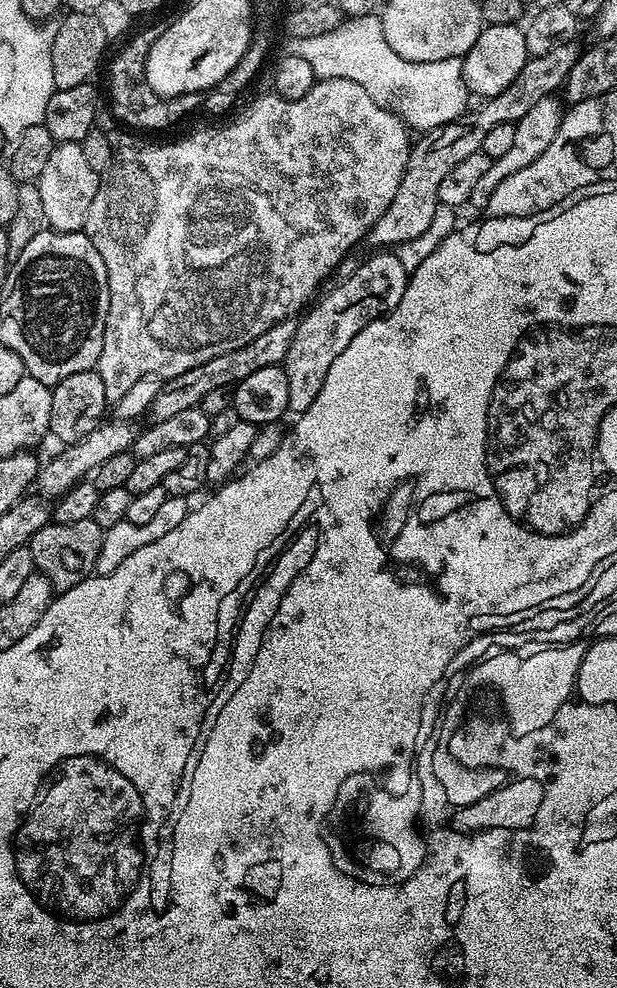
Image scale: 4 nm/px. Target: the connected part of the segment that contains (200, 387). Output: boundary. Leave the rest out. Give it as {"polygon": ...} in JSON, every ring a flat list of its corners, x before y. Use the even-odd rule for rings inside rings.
{"polygon":[[292,318,278,322,274,326,270,326,270,330,266,330,266,334,258,334,258,338,254,338,254,342,246,342,246,346,242,346,238,350,230,350,230,354,218,354,218,358,214,358,208,364,203,364,192,372,175,376,173,380,167,381,158,390,158,398,154,398,150,409,151,419,153,421,165,420,171,418,173,414,182,414,182,410,197,407,200,400,206,398,206,393,218,386,232,388,246,378,250,378,250,374,254,374,254,370,262,370,266,366,275,364,283,365,286,354,290,350,290,342,294,342,296,326,297,321]]}

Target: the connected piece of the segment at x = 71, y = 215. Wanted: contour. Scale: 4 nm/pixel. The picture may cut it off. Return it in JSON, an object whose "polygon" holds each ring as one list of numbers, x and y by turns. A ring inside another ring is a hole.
{"polygon":[[66,141,52,147,46,166,42,166,40,175,34,181,34,196,42,209,43,219,48,219,47,227,53,232,81,231,90,214,90,202,94,202,94,194,98,194,101,179,101,173,86,162,83,143]]}

